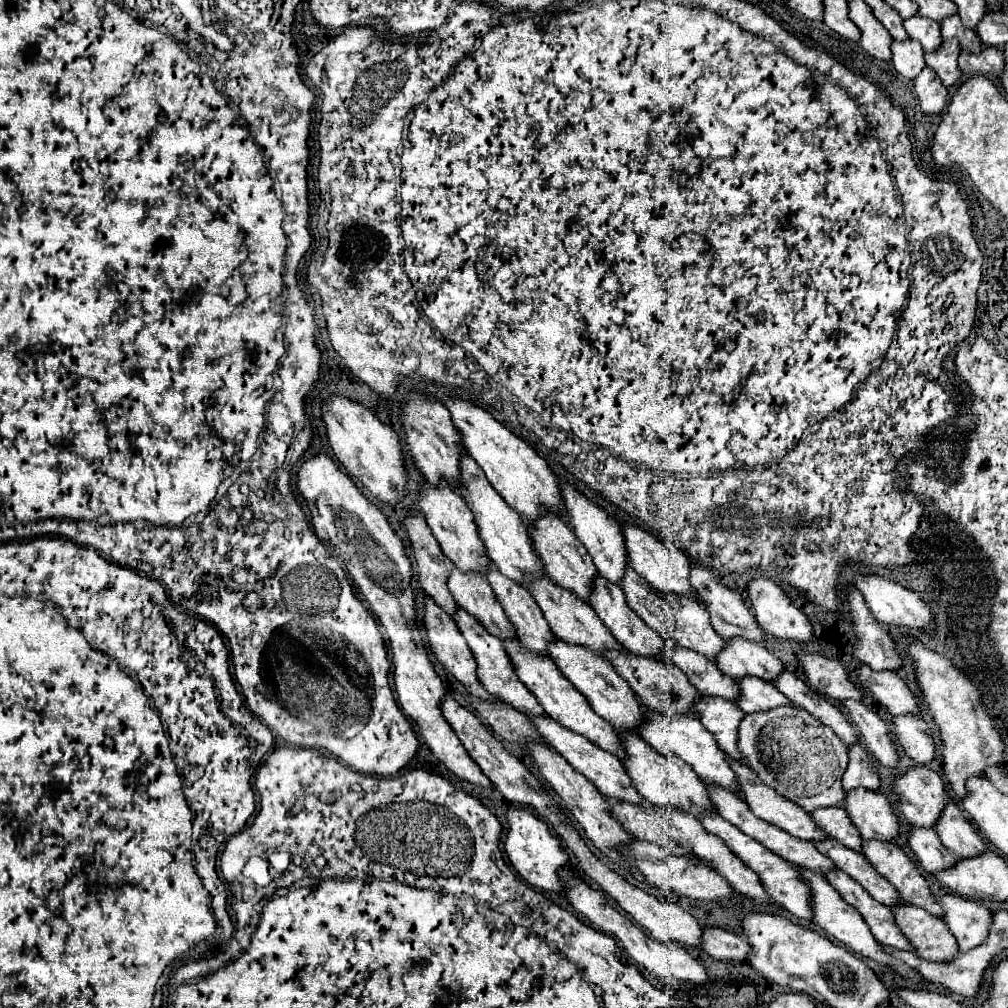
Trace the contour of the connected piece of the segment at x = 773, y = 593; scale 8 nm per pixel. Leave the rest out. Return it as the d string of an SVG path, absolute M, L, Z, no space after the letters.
M752 578L746 586L746 592L762 630L786 640L812 640L814 632L808 618L792 604L790 596L772 578Z

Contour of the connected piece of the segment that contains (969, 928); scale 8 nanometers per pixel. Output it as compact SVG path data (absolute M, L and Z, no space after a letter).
M942 894L936 896L938 904L944 910L944 924L950 928L962 952L984 942L986 932L990 928L992 912L980 906L974 900L962 898L958 894Z

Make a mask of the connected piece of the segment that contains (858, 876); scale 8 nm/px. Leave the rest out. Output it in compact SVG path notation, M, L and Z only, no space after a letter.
M832 838L814 842L814 846L818 848L818 852L834 860L836 868L844 870L850 878L854 878L874 900L888 906L900 902L898 892L894 892L894 888L872 868L872 864L860 852L854 852Z

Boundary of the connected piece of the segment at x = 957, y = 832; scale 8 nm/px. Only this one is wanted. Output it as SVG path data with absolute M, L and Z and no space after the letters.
M948 800L932 830L938 834L942 844L954 852L954 856L966 858L986 850L986 844L982 842L978 832L974 832L972 824L962 816L962 812L952 800Z

